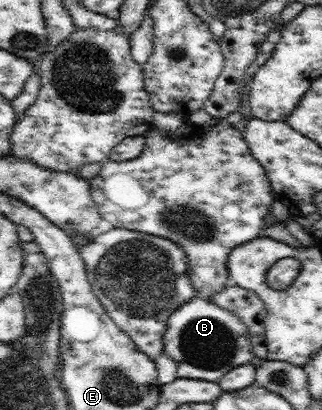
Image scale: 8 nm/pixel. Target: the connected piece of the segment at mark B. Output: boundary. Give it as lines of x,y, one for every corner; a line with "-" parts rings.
196,295
169,316
163,336
167,356
176,362
178,378
218,383
230,370
256,358
247,338
247,325
233,311
221,308
212,300

